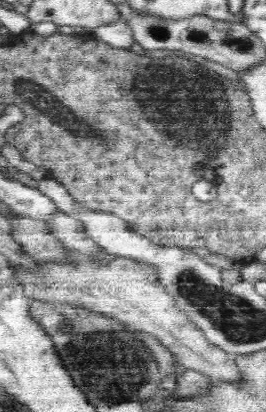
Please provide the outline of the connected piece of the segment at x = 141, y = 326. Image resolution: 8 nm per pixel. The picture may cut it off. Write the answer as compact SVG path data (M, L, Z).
M76 253L74 256L77 258L78 268L44 264L41 265L44 269L42 276L24 274L17 270L18 279L21 280L21 285L26 287L30 299L70 303L108 314L134 331L152 334L178 357L182 366L209 376L212 382L236 387L245 383L242 371L232 362L231 355L208 343L205 335L176 308L172 298L157 282L154 270L147 268L145 264L134 263L121 257L116 257L108 263L97 263L93 262L92 258L80 257Z

